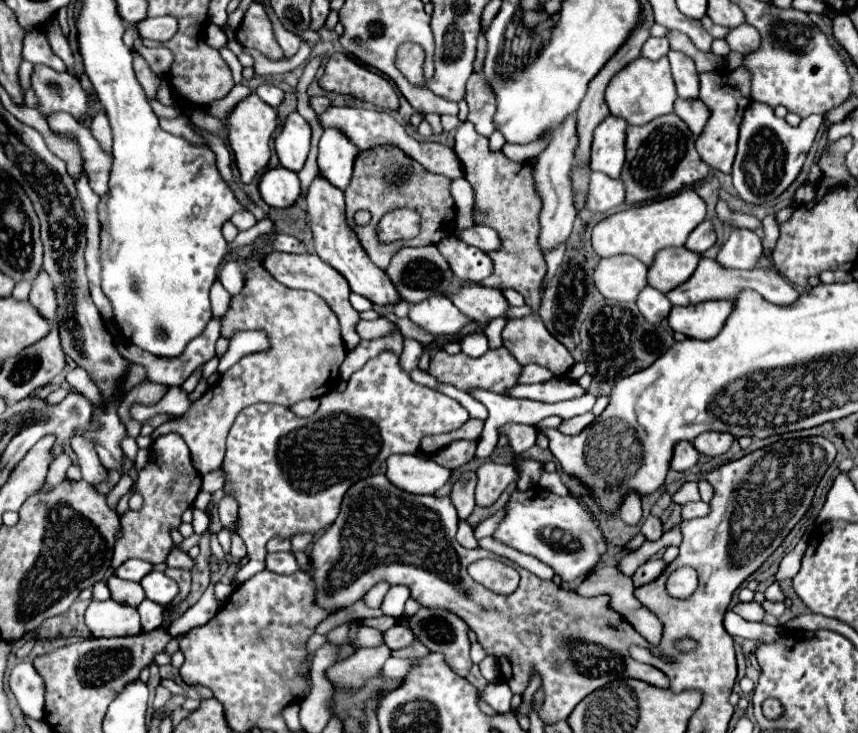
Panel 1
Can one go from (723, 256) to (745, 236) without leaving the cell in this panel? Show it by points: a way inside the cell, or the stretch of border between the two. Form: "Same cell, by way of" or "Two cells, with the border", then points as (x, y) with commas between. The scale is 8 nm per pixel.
Same cell, by way of (735, 262)

